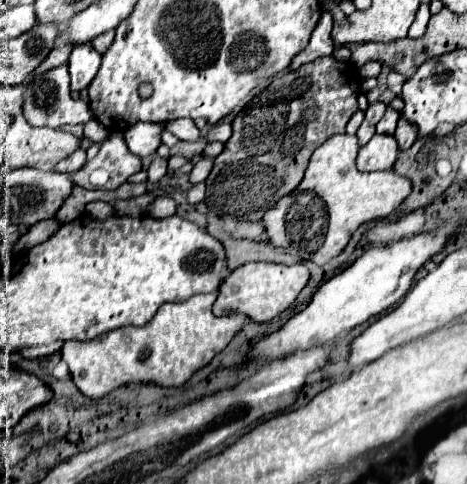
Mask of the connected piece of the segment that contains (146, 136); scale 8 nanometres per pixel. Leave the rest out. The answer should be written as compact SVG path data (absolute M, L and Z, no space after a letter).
M137 122L137 126L131 126L129 130L125 130L125 142L135 156L147 158L157 152L161 144L161 130L163 130L161 126Z

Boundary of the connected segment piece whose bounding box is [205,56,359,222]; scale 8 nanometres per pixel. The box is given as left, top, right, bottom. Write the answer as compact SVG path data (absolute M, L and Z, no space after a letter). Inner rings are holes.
M333 56L317 58L297 70L275 76L267 86L267 92L283 90L283 96L269 94L267 102L261 96L261 102L257 106L251 106L249 110L243 108L233 120L233 136L225 142L223 152L215 158L215 166L207 178L205 204L209 206L209 210L217 212L221 218L229 216L235 220L261 222L267 210L271 210L283 196L291 194L299 186L315 148L319 148L333 134L345 132L345 124L359 110L355 84L359 84L357 72L337 62Z

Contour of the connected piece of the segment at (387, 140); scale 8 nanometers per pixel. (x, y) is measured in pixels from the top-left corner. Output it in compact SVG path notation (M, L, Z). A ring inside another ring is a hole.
M375 134L357 156L359 170L391 170L397 160L397 142L393 136Z

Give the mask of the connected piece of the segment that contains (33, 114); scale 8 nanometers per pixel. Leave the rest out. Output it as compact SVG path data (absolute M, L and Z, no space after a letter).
M61 64L53 70L37 74L31 82L25 84L25 88L23 88L23 114L25 114L27 122L31 122L31 126L51 126L51 128L59 128L63 125L85 125L93 118L87 102L71 98L67 64Z

